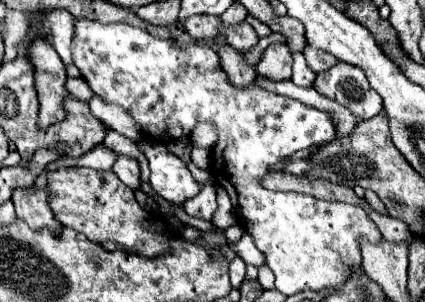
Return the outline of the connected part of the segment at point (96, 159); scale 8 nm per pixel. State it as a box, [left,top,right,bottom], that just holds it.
[34,144,116,188]

